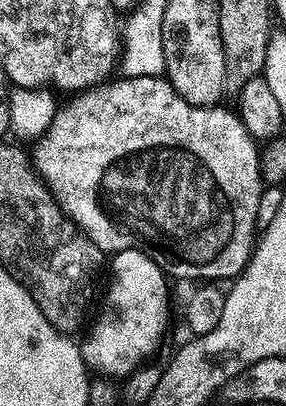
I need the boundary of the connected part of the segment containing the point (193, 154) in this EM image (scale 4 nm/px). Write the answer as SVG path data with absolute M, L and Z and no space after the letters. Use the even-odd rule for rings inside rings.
M122 76L116 77L114 80L104 81L98 86L91 87L90 90L78 91L67 103L60 105L55 111L53 116L53 124L49 124L49 128L42 136L34 143L35 156L33 152L33 165L35 167L35 173L42 178L46 184L48 190L51 191L51 195L55 197L55 202L59 207L63 209L63 213L79 227L80 230L86 234L87 239L93 244L97 244L100 250L104 252L114 252L117 250L140 250L145 252L151 259L157 263L158 266L163 269L163 273L175 278L203 278L199 280L217 280L213 278L227 278L226 280L234 280L239 277L239 273L247 267L247 261L252 256L257 241L257 230L255 234L255 225L260 225L260 210L262 192L265 189L265 183L261 172L259 171L259 151L260 147L257 145L256 139L252 138L250 132L245 128L245 124L240 120L238 113L234 109L226 110L223 104L216 104L213 106L194 106L184 100L176 90L171 86L171 83L167 81L163 76L141 76L140 78L125 78Z

